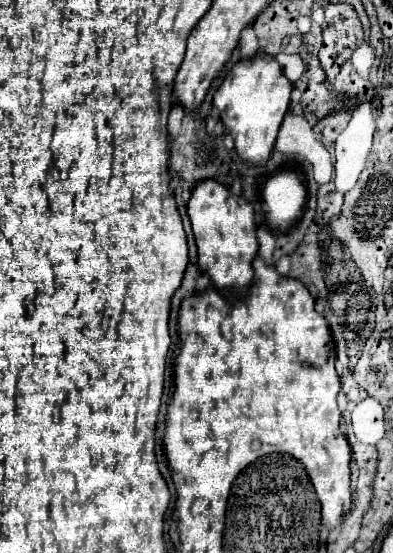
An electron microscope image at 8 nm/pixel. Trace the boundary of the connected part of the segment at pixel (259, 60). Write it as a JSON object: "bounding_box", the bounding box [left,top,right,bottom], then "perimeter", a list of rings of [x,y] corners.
{"bounding_box":[214,54,292,164],"perimeter":[[[256,54],[252,58],[236,62],[222,80],[220,88],[214,94],[214,108],[220,112],[226,130],[234,136],[238,154],[246,162],[262,164],[270,158],[280,122],[290,104],[290,92],[292,82],[282,74],[276,58],[268,54]]]}

